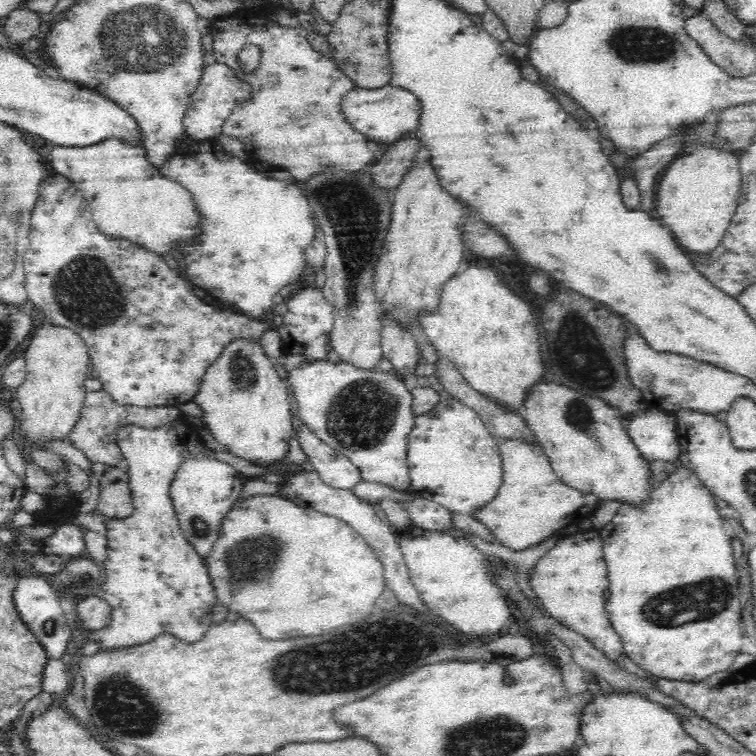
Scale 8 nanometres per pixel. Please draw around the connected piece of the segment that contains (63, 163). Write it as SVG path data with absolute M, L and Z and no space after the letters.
M110 139L100 142L98 146L69 147L54 146L54 150L45 156L52 164L52 171L70 179L85 196L85 201L92 208L96 222L100 222L100 230L108 230L108 234L124 234L132 242L144 242L148 250L166 256L169 250L177 248L176 242L188 242L194 238L197 230L196 214L192 214L191 196L176 186L177 182L166 180L160 175L160 170L150 167L145 149L133 144L123 144L121 140Z

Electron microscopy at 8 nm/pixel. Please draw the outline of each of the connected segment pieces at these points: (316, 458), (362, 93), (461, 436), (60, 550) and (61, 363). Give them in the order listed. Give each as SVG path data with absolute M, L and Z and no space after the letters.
M302 425L295 432L309 462L328 486L352 491L358 482L363 481L360 469L347 456L328 446L312 434L307 426Z
M390 84L371 89L358 86L351 88L340 100L340 111L346 123L356 133L363 135L369 141L386 146L410 130L416 132L418 118L421 115L421 107L416 96L409 90Z
M449 395L442 398L426 414L414 417L413 429L408 435L407 463L411 478L410 489L422 498L437 502L452 513L471 514L492 499L501 485L499 448L476 411L468 408L461 400Z
M76 523L58 525L54 534L40 541L42 552L62 556L80 556L86 552L85 529Z
M45 322L32 334L23 359L27 378L16 392L21 411L19 440L26 450L32 446L43 450L46 439L66 439L79 417L87 393L84 382L91 378L90 353L86 341L76 331Z

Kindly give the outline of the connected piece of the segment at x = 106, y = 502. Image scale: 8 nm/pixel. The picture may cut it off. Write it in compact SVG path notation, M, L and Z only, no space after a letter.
M108 467L99 477L99 502L96 506L107 519L126 518L133 513L132 489L129 474Z

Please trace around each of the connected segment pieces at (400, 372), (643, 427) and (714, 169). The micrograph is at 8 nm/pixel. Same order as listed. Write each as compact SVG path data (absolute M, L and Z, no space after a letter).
M382 315L381 344L384 358L390 361L398 377L416 374L416 366L423 361L421 350L411 332L403 330L385 315Z
M647 407L646 412L625 425L630 438L648 461L677 462L681 450L676 420L674 412Z
M706 148L696 154L690 152L690 156L676 157L663 173L653 215L670 230L674 240L686 248L686 252L708 254L724 237L724 230L736 212L742 174L738 158L727 150Z

